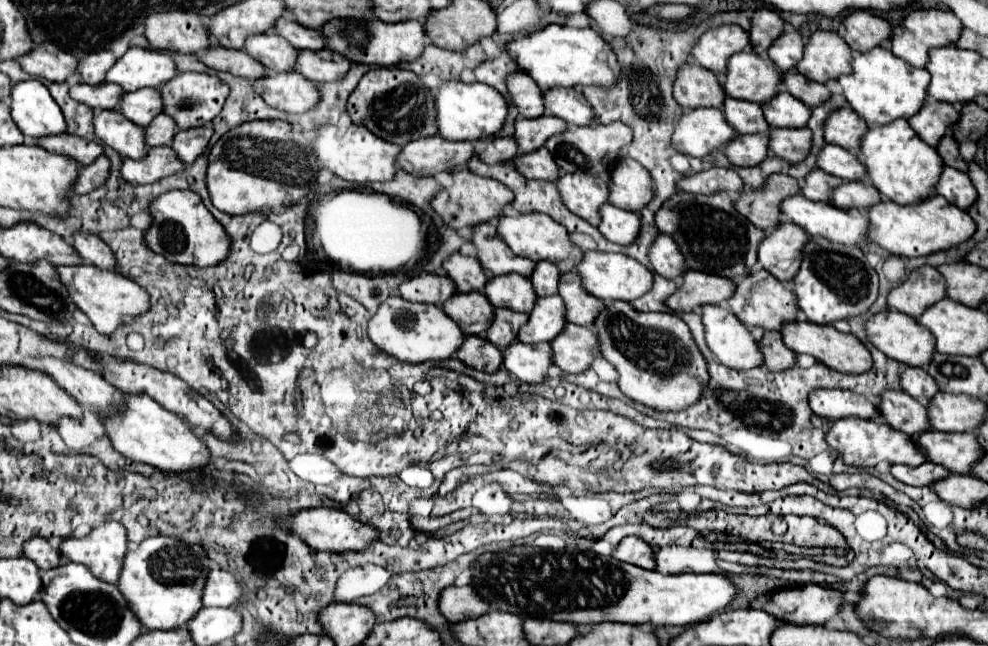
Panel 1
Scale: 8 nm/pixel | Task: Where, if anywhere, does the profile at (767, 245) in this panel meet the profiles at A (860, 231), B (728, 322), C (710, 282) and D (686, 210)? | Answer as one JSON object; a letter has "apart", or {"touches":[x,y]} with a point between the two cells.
{"A":{"touches":[797,225]},"B":"apart","C":"apart","D":{"touches":[757,248]}}

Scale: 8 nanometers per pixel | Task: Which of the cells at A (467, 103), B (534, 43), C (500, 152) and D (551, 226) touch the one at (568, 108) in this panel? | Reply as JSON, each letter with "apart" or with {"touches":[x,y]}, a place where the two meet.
{"A":"apart","B":{"touches":[561,86]},"C":"apart","D":"apart"}

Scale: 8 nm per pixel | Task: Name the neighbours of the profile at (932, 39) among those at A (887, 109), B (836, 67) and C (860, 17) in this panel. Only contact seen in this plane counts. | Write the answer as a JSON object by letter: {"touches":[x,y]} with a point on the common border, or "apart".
{"A":{"touches":[903,59]},"B":"apart","C":{"touches":[890,36]}}

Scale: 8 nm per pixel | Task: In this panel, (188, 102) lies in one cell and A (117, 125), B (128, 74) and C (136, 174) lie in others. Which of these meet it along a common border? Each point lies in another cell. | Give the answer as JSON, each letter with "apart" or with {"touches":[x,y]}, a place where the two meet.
{"A":"apart","B":{"touches":[168,80]},"C":"apart"}

